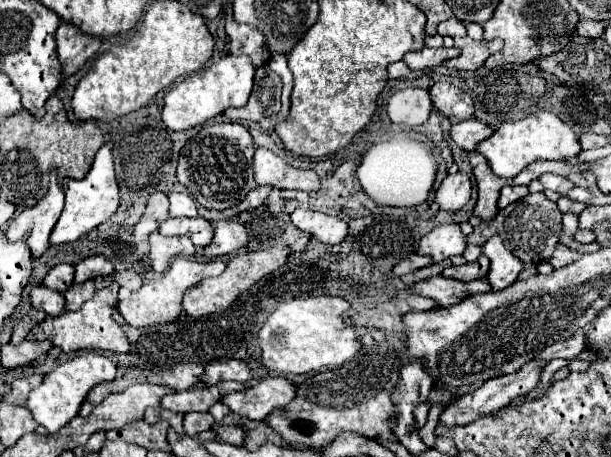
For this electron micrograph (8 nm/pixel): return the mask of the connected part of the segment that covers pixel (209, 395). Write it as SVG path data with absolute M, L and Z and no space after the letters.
M219 382L215 386L165 394L161 398L161 408L167 408L167 410L173 410L173 412L183 412L183 414L187 414L187 412L207 412L207 408L211 404L219 402L221 396L225 396L233 390L245 390L245 384Z

